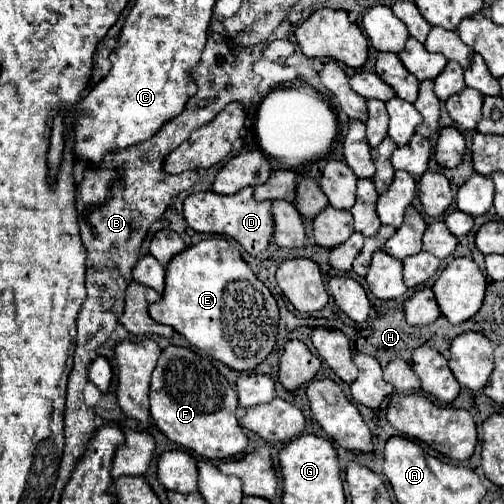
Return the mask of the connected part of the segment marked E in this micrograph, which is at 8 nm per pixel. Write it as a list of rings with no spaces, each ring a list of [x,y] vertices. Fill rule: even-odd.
[[[208,238],[184,252],[176,254],[166,268],[166,288],[162,300],[148,308],[150,316],[158,324],[172,326],[194,348],[220,360],[232,370],[254,370],[272,352],[278,336],[278,306],[270,290],[260,282],[248,264],[242,260],[240,250],[228,238]]]

